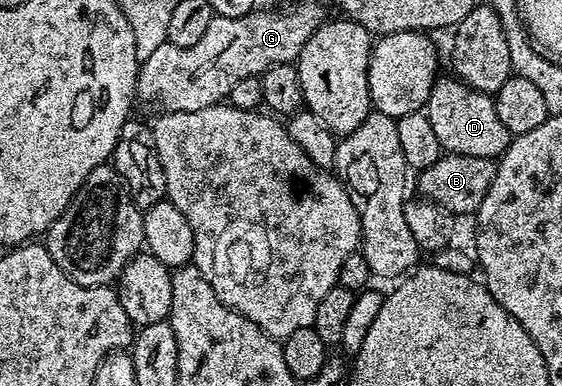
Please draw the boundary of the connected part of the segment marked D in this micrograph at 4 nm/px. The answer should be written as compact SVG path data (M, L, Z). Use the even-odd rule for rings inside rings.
M450 75L439 76L434 82L432 95L424 112L436 131L436 139L440 139L446 153L497 159L512 140L508 127L504 127L504 123L500 123L500 115L496 115L493 96L469 89Z

